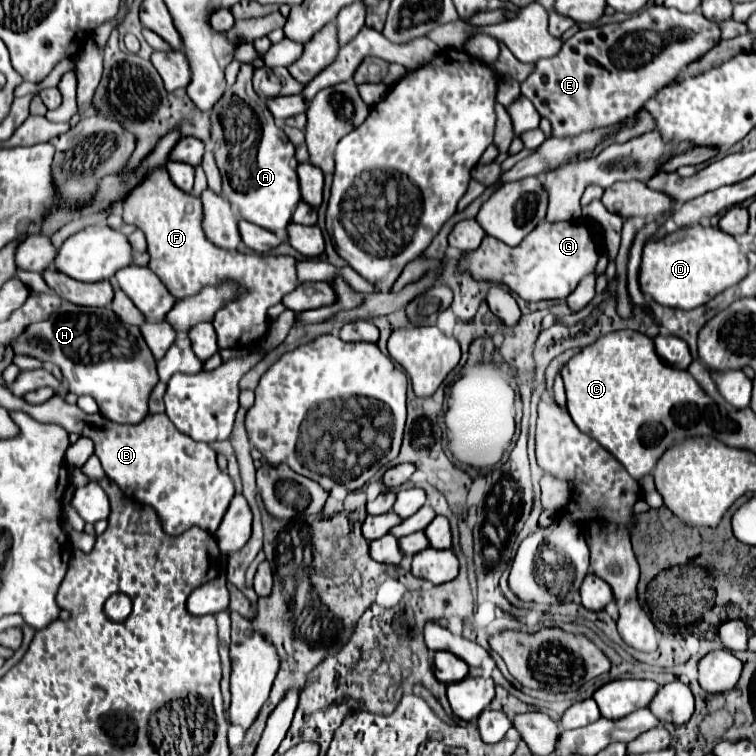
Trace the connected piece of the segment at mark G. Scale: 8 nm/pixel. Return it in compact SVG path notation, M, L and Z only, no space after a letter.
M541 221L525 241L517 247L507 247L499 239L485 237L481 247L473 253L465 253L461 269L469 271L479 281L501 283L515 291L525 301L541 301L541 299L565 299L597 265L597 241L593 237L593 229L581 221L577 223L549 223Z

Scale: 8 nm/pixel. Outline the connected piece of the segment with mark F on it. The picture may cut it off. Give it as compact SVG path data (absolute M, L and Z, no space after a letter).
M167 171L153 173L153 177L149 177L149 181L145 181L145 185L141 185L141 189L137 189L137 193L133 193L133 197L125 199L123 221L133 223L135 227L139 227L145 233L147 253L151 257L149 269L161 279L161 283L169 289L169 293L177 301L197 295L205 287L219 287L227 281L235 283L235 287L237 287L235 299L227 301L225 307L221 307L213 319L213 327L215 327L217 339L219 339L219 349L259 347L259 343L263 341L263 337L269 331L269 315L267 315L269 307L281 303L281 299L287 293L291 293L293 289L297 289L297 285L299 285L297 261L293 257L273 257L273 255L257 255L257 253L247 255L247 253L235 253L235 251L227 251L227 249L213 245L203 231L203 203L197 197L191 197L189 193L177 189L173 185L173 181L169 179Z

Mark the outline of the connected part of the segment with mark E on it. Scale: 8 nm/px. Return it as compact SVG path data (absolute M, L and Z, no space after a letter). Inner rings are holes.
M663 5L645 7L641 13L623 23L595 25L591 29L577 31L563 43L555 57L535 63L533 73L521 83L521 95L535 105L541 117L549 119L553 137L577 137L585 131L611 127L633 117L657 89L673 81L683 67L705 55L713 45L717 45L717 41L721 41L719 25L705 19L699 11L681 13Z

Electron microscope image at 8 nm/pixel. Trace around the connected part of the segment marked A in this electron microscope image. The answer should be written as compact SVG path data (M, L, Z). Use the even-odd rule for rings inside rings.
M243 63L235 85L225 91L225 97L221 97L211 113L211 141L215 141L215 157L223 175L223 195L231 201L233 211L263 229L285 233L301 201L295 147L283 129L275 125L269 109L265 109L265 99L255 95L251 77L253 65Z

